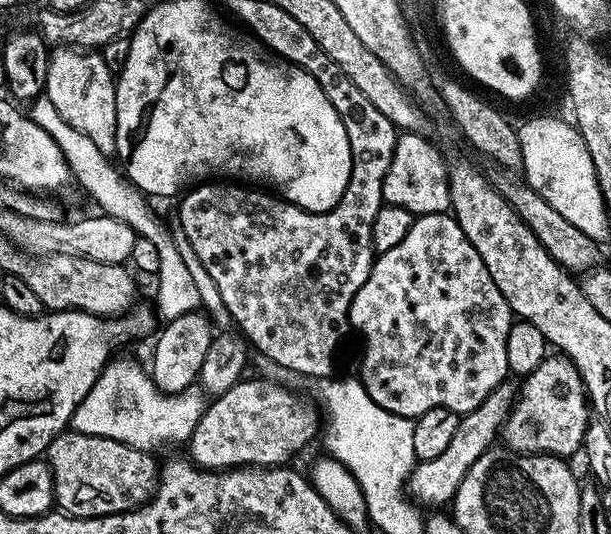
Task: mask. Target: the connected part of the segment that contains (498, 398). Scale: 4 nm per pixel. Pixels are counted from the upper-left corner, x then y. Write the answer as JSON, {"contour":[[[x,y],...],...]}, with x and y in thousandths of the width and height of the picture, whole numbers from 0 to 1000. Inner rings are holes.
{"contour":[[[830,712],[818,717],[779,766],[751,781],[740,826],[733,839],[727,839],[727,846],[720,846],[720,854],[714,854],[714,861],[694,861],[679,871],[668,904],[669,931],[679,942],[692,949],[710,948],[704,951],[728,949],[723,948],[728,940],[730,946],[741,942],[759,891],[766,891],[766,876],[773,876],[773,869],[779,869],[779,861],[786,861],[789,848],[804,841],[817,818],[828,779],[845,751],[845,723],[838,715]]]}

